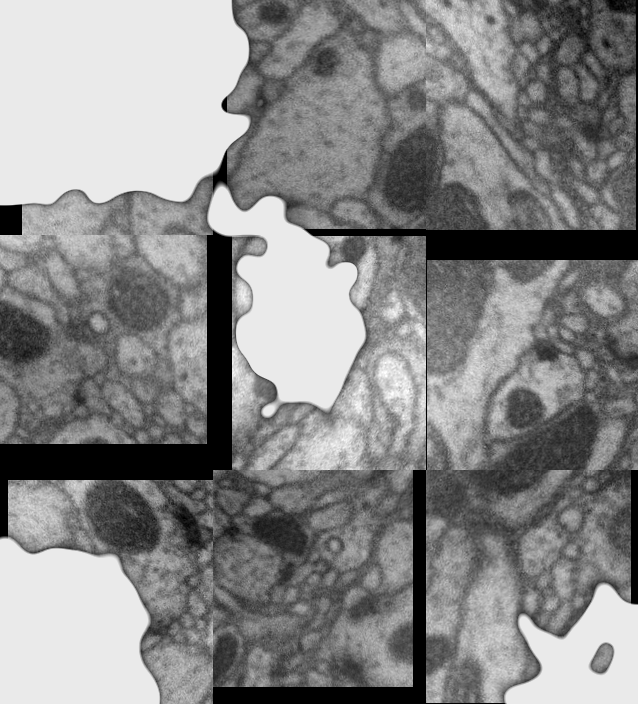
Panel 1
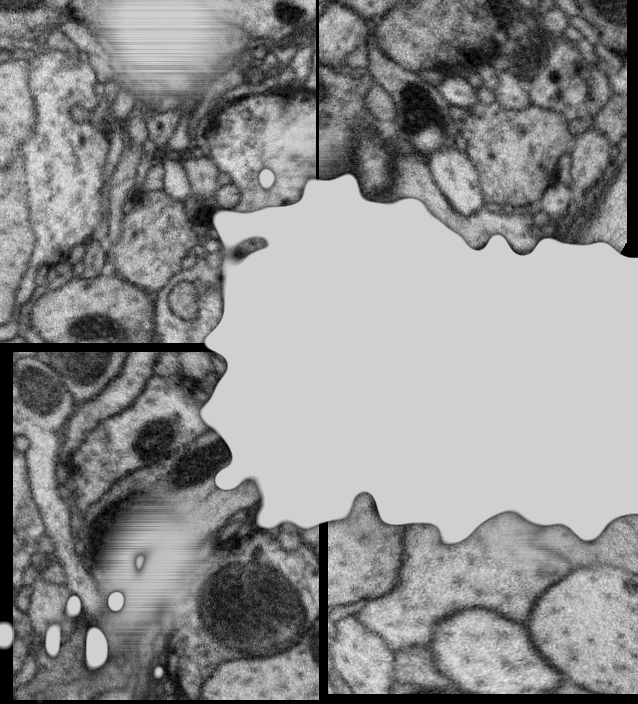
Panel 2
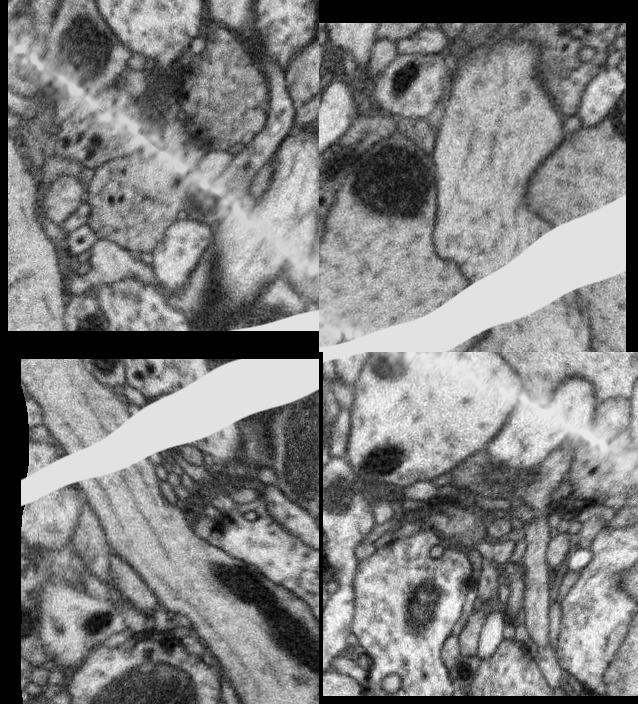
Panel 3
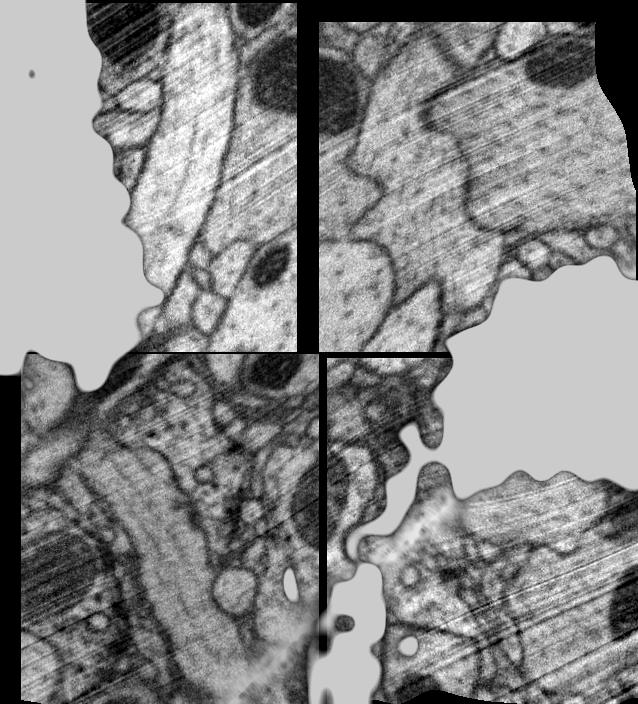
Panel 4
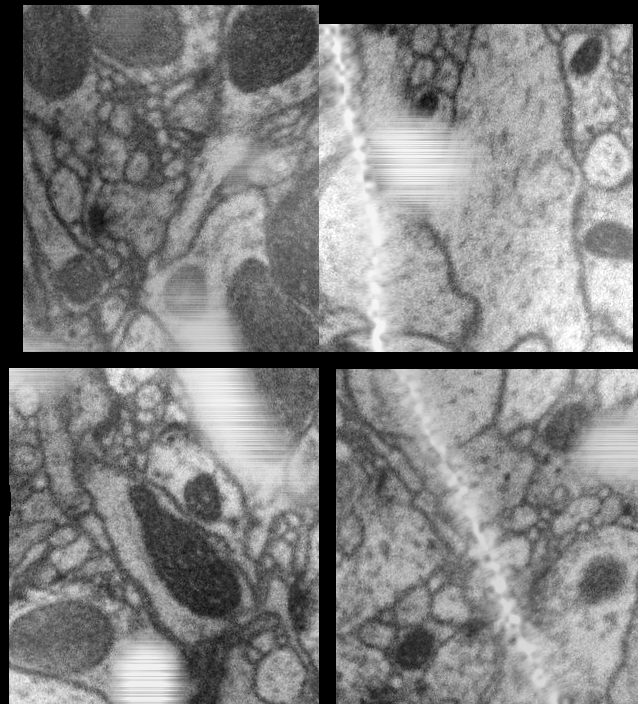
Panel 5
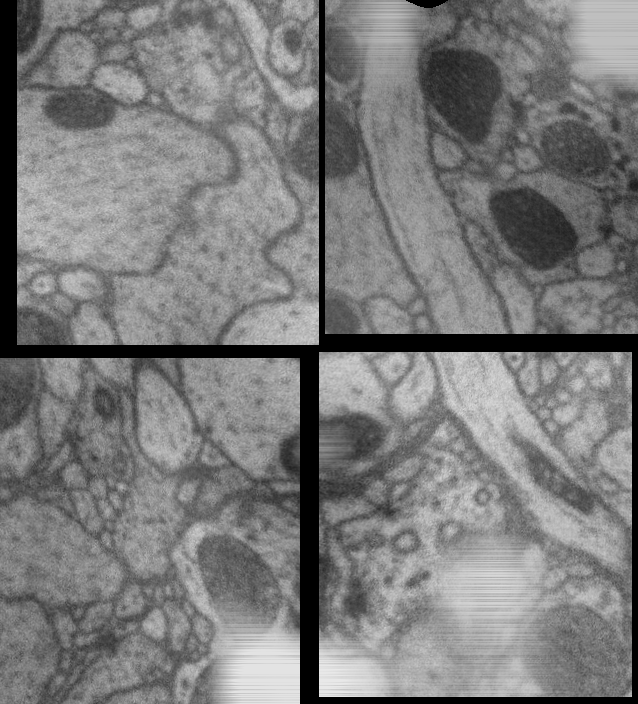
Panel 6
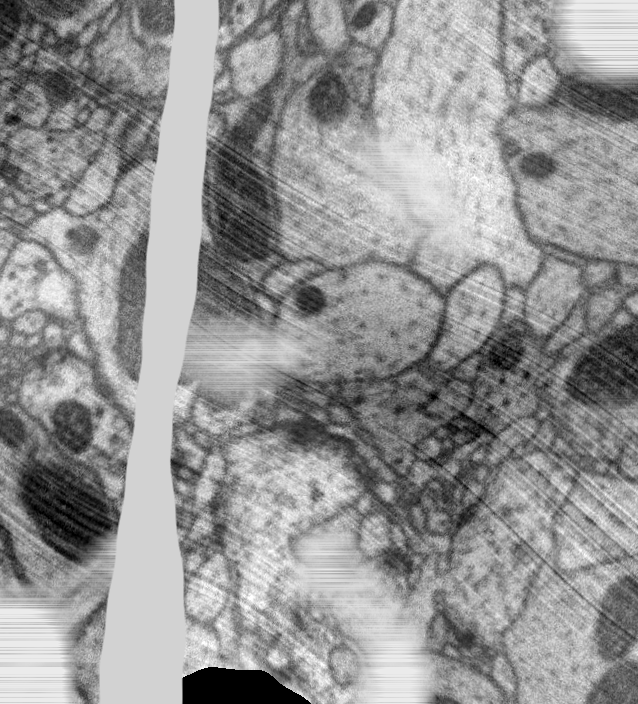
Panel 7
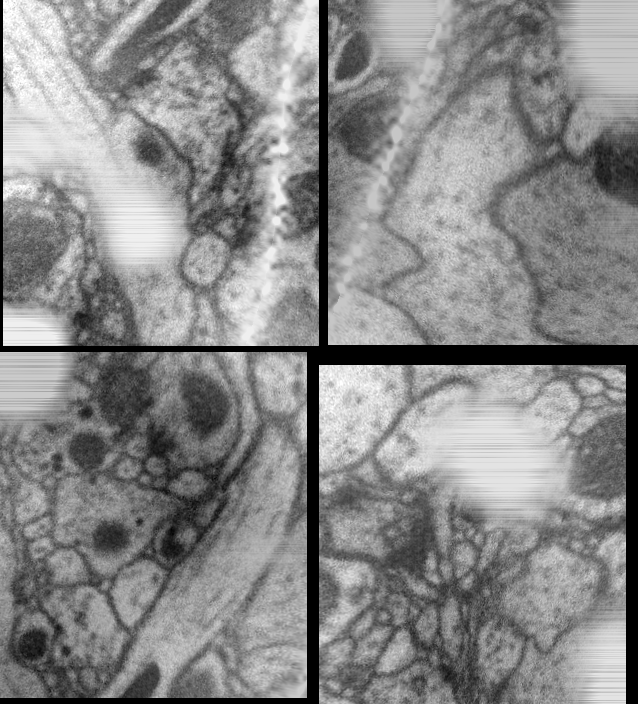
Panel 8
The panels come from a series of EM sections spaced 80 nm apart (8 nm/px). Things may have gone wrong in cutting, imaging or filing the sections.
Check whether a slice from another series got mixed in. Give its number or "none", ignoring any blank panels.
none

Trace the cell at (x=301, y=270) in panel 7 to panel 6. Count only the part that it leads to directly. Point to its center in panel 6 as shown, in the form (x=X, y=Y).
(x=392, y=324)

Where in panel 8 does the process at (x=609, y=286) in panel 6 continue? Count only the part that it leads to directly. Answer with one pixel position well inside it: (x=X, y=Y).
(x=89, y=631)

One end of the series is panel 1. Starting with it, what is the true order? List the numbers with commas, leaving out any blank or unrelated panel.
1, 5, 7, 2, 3, 8, 4, 6

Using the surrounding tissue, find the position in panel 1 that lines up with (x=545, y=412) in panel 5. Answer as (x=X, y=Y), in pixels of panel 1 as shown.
(x=168, y=288)

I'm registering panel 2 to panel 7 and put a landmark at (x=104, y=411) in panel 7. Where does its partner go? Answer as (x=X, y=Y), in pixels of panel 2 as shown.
(x=124, y=418)

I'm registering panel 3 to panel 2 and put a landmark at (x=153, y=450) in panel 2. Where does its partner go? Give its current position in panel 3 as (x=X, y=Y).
(x=260, y=565)

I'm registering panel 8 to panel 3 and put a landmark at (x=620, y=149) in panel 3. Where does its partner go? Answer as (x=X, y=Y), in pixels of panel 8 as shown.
(x=608, y=204)

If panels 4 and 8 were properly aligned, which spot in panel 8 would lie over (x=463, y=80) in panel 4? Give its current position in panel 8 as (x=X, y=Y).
(x=524, y=168)

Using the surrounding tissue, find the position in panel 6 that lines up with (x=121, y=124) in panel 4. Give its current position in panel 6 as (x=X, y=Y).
(x=478, y=184)

